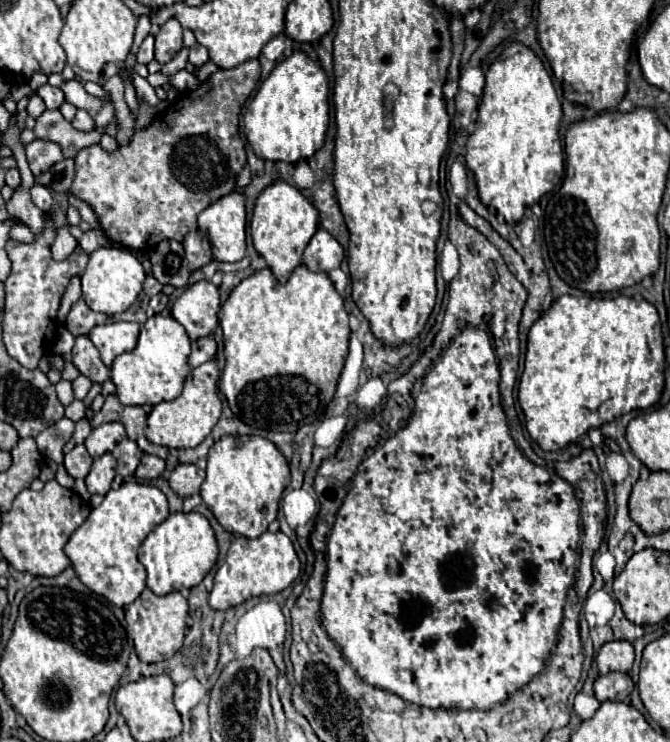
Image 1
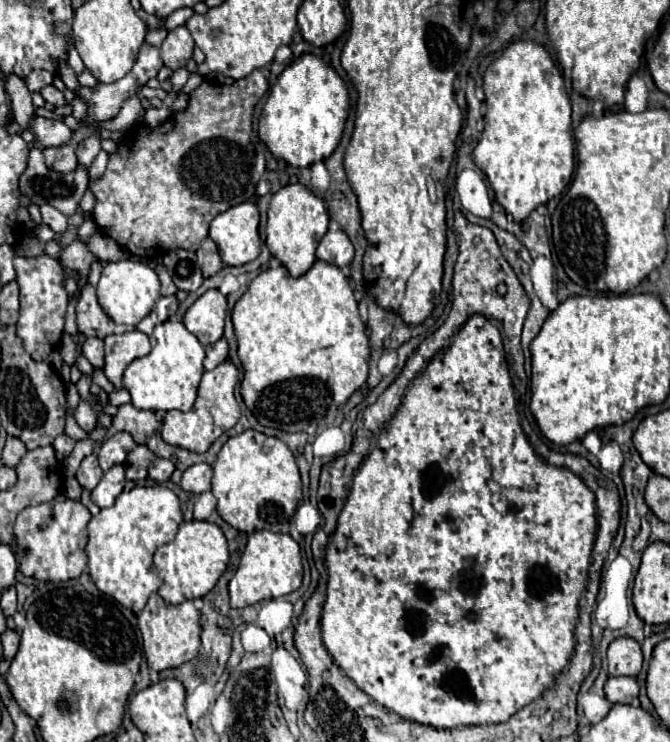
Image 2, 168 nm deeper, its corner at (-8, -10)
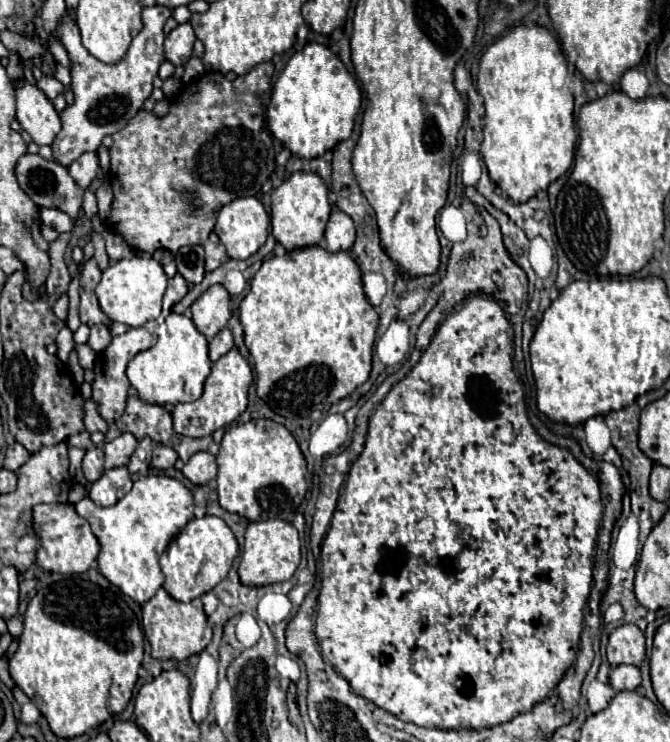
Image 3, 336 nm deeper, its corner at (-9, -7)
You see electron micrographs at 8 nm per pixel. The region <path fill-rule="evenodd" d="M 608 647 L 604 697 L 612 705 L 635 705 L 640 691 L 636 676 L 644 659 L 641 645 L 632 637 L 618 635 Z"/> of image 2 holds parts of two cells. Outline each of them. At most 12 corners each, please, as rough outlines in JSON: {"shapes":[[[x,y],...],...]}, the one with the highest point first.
{"shapes":[[[618,635],[608,647],[608,676],[636,677],[643,653]],[[608,676],[604,697],[612,705],[635,705],[636,677]]]}

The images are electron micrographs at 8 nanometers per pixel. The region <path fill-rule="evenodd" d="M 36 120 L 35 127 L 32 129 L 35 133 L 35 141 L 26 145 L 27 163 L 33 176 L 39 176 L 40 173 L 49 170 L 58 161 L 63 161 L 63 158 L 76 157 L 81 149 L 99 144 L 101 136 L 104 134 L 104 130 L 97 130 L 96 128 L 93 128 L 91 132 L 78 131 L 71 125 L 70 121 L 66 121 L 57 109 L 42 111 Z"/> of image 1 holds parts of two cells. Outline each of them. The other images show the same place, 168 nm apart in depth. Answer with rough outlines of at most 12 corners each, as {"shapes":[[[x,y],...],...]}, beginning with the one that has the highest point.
{"shapes":[[[57,109],[42,111],[35,138],[57,143],[64,158],[99,144],[104,130],[78,131]],[[36,138],[26,145],[33,176],[64,158],[57,143]]]}

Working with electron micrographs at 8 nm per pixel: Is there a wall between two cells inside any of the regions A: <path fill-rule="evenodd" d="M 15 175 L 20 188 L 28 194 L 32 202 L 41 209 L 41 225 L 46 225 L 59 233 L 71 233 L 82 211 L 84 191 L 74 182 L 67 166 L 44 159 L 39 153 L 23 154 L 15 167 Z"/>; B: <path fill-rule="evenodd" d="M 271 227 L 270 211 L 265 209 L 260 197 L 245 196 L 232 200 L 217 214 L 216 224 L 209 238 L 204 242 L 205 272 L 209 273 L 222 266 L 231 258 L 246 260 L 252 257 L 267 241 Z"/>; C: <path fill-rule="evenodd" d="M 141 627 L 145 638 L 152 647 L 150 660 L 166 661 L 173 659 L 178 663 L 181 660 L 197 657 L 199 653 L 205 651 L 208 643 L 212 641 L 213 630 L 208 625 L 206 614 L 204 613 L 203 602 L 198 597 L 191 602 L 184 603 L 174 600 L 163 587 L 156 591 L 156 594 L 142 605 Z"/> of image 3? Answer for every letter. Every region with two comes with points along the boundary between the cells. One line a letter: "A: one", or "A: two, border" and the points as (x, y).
A: two, border (40, 208), (56, 207), (63, 211), (73, 224)
B: two, border (213, 230), (222, 244), (230, 258)
C: one

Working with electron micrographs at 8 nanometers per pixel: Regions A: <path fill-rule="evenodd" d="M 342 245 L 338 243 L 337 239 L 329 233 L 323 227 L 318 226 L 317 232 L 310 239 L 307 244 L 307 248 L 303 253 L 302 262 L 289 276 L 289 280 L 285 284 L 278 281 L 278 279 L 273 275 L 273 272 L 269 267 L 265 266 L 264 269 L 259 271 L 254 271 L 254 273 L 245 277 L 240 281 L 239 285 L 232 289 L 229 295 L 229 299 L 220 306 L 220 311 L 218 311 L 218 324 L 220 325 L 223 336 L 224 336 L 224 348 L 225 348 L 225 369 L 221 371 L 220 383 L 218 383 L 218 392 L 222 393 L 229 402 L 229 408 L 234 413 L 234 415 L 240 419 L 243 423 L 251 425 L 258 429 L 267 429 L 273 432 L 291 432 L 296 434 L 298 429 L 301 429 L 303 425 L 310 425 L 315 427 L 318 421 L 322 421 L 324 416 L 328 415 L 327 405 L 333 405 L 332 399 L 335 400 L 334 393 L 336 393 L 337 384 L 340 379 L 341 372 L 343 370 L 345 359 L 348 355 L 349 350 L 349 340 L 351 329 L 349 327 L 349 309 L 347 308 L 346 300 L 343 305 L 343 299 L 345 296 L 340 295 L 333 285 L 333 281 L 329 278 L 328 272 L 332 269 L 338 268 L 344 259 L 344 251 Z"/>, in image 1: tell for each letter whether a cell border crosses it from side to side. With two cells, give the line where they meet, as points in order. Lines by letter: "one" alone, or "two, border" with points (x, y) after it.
A: two, border (301, 262), (311, 270), (327, 272)

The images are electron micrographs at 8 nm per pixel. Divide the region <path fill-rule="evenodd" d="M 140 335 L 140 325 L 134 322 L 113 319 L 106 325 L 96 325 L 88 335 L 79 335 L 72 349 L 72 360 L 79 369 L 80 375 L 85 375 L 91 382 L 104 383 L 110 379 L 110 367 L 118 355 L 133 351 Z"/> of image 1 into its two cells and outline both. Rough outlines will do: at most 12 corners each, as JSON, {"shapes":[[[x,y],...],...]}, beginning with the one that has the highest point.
{"shapes":[[[116,319],[88,333],[108,369],[135,349],[139,324]],[[79,335],[73,364],[91,382],[104,383],[110,370],[88,335]]]}

